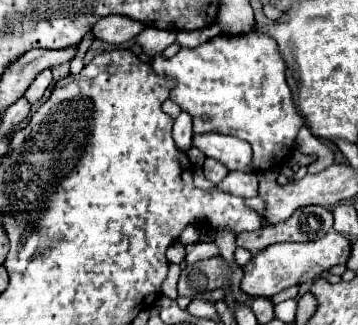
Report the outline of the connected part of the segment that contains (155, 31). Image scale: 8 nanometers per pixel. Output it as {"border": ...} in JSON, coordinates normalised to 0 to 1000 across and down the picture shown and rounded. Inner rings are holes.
{"border":[[[416,80],[416,86],[405,86],[405,92],[383,111],[383,135],[388,135],[416,172],[427,172],[427,166],[455,160],[472,135],[483,135],[483,129],[489,129],[489,111],[494,111],[489,92],[450,92],[450,86]]]}

